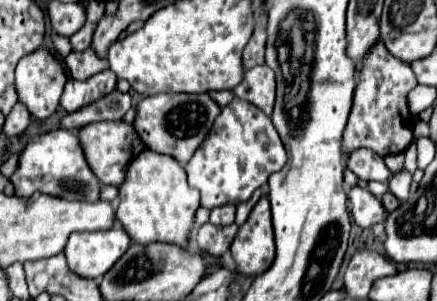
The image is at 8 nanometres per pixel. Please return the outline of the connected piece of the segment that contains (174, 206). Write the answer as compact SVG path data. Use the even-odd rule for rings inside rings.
M153 150L141 152L127 168L127 178L119 186L119 200L117 220L123 224L133 242L169 242L187 248L189 234L195 224L195 212L201 204L197 190L187 184L187 174L175 158Z

